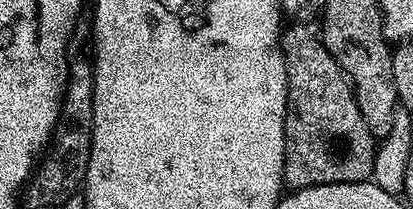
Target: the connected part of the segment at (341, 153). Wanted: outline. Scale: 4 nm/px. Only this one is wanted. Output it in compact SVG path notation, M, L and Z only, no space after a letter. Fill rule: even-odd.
M298 19L295 25L287 24L282 34L282 52L286 54L286 162L282 176L291 190L307 189L332 183L369 181L374 175L376 138L368 131L364 115L354 98L354 88L346 73L332 59L322 41L322 31L317 20Z

